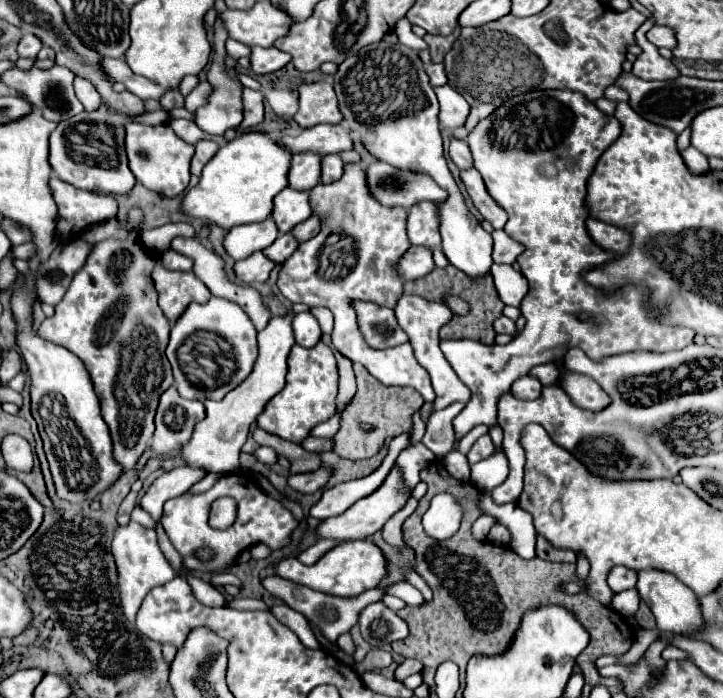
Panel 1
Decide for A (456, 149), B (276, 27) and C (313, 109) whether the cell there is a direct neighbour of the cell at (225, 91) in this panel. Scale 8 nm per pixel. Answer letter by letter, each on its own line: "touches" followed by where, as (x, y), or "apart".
A: apart
B: touches (223, 26)
C: apart

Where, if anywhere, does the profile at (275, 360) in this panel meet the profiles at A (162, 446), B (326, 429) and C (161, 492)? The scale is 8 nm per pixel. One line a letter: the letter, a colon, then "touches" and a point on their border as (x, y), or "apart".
A: touches (193, 428)
B: apart
C: touches (197, 467)

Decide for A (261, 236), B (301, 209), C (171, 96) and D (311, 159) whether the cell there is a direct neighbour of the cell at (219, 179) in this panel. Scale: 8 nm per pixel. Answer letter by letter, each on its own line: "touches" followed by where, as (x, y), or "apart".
A: touches (248, 223)
B: touches (274, 198)
C: apart
D: touches (288, 171)

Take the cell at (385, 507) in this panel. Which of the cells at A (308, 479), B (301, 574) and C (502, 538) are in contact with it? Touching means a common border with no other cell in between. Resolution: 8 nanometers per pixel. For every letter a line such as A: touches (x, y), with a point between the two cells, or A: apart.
A: apart
B: touches (353, 540)
C: apart

